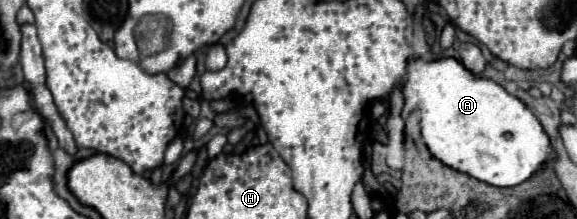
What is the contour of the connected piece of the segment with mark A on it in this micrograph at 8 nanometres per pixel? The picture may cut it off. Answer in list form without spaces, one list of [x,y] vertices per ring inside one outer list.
[[[441,57],[421,65],[411,65],[407,69],[407,79],[403,83],[405,99],[415,99],[417,109],[421,111],[421,135],[429,147],[429,151],[443,161],[447,167],[461,171],[477,181],[485,181],[495,187],[515,187],[527,181],[533,173],[543,169],[543,165],[551,159],[555,161],[555,149],[547,133],[543,131],[539,119],[533,111],[523,105],[517,97],[509,95],[501,85],[491,79],[477,77],[467,71],[457,59]]]

